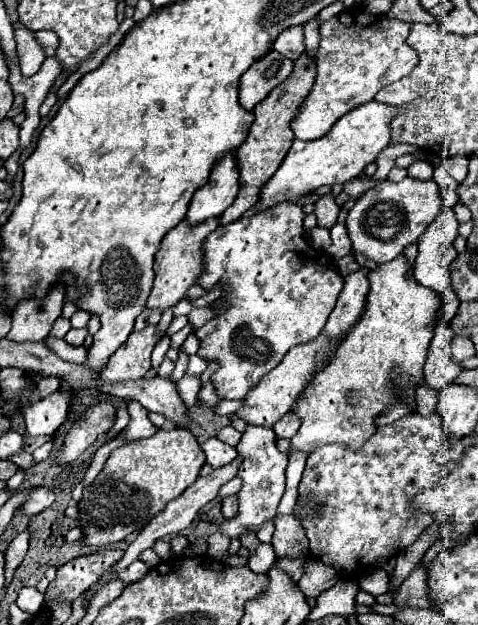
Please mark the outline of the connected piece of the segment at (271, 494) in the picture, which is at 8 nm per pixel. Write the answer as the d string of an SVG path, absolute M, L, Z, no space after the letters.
M246 425L246 431L242 433L240 443L236 445L238 455L242 459L238 477L242 479L242 489L238 491L238 517L230 521L222 521L218 525L218 531L228 537L240 537L246 529L258 531L260 525L266 519L272 519L276 513L276 507L284 495L284 485L286 485L286 465L288 465L288 455L280 453L276 449L276 433L274 429L258 427L258 425Z

